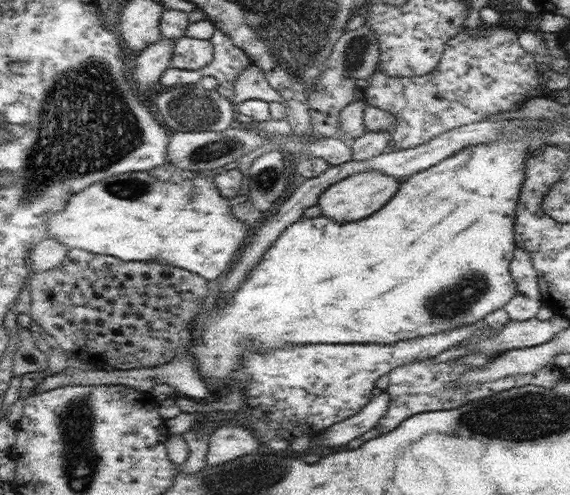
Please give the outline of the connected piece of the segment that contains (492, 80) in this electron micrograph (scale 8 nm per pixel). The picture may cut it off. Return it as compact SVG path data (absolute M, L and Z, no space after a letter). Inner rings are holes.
M482 26L481 31L467 34L459 32L444 45L439 63L433 71L415 77L389 77L385 72L372 74L364 90L367 104L390 111L396 122L391 129L391 144L399 150L421 146L431 139L457 127L483 121L489 115L500 111L516 109L532 91L542 87L542 75L537 70L534 57L521 48L517 42L517 33L511 29L493 29Z

